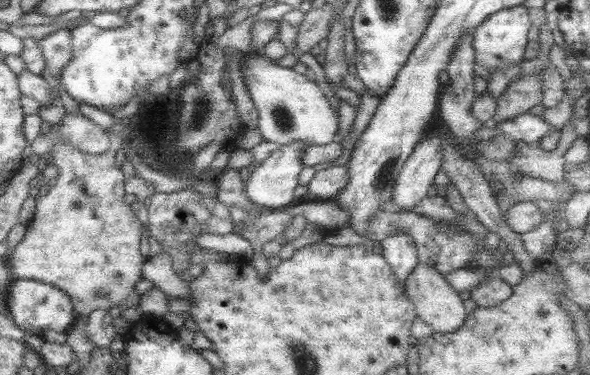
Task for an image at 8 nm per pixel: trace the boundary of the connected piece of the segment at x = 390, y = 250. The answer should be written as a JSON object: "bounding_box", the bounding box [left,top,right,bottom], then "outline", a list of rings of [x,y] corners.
{"bounding_box":[377,231,419,286],"outline":[[[397,231],[381,241],[377,248],[389,264],[399,285],[404,286],[407,277],[413,273],[413,269],[417,267],[419,261],[413,239],[409,239],[409,235],[405,235],[405,233]]]}

